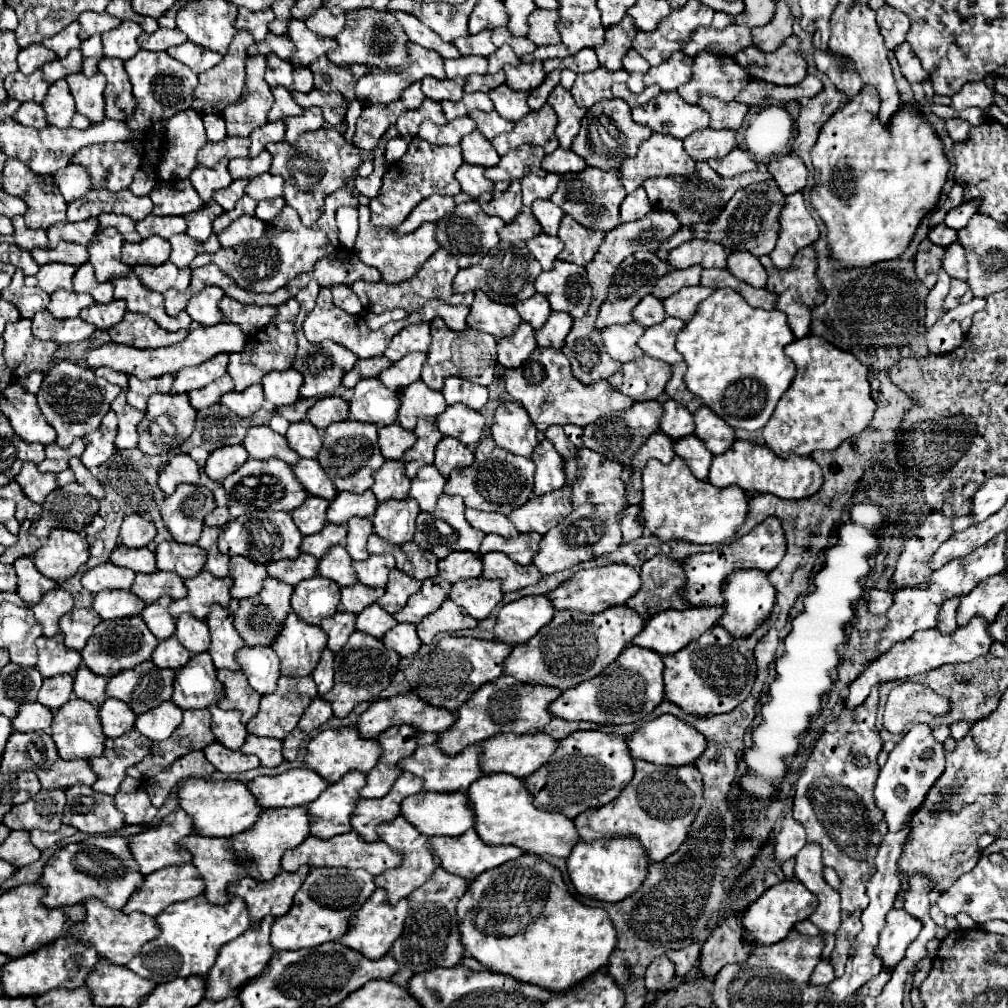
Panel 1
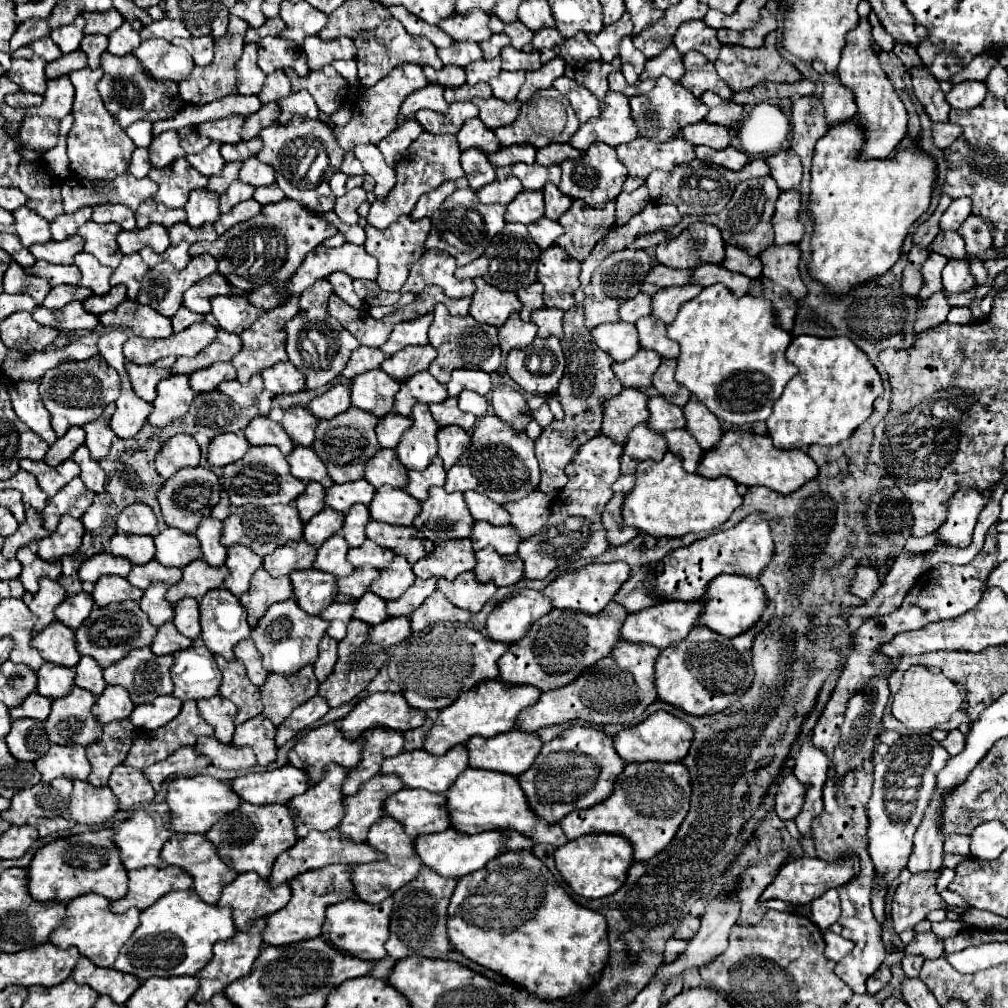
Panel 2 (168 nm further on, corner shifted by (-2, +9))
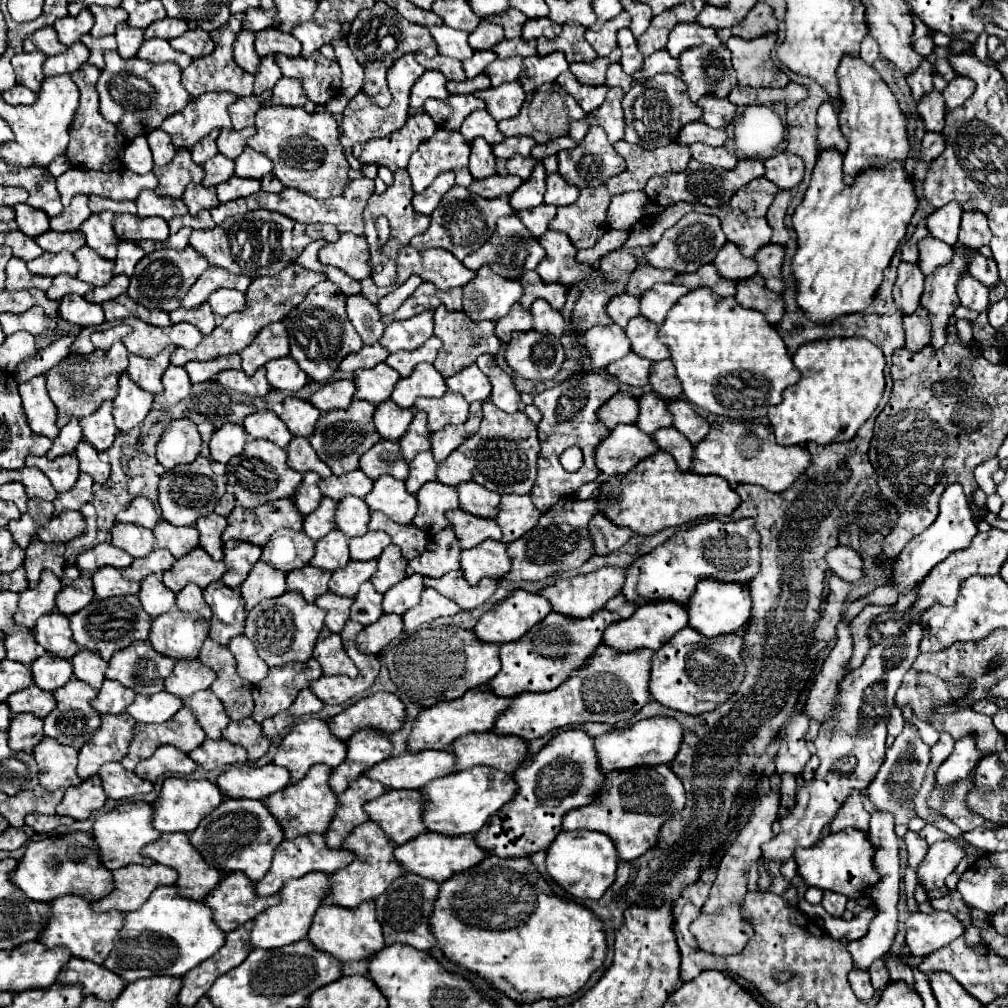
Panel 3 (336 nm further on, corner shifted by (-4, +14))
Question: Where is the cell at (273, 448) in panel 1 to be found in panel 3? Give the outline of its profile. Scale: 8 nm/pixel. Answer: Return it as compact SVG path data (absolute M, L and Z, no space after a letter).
M269 409L249 415L243 425L253 439L269 439L279 447L287 447L291 441L291 433L285 429L285 423Z

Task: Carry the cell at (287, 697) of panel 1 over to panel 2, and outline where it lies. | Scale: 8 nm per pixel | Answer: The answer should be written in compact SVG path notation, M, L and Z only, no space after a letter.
M305 666L291 676L269 674L267 682L259 690L263 702L263 716L279 726L297 706L315 696L317 690L313 666Z

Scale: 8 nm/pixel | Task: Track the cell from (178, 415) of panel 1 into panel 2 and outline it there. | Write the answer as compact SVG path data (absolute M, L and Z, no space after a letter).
M169 376L157 384L157 398L153 402L153 412L149 414L149 424L165 426L171 420L183 416L193 400L193 390L187 376Z

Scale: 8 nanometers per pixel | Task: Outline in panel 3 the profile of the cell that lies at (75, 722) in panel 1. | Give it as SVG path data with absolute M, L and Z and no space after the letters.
M73 679L73 681L69 681L69 685L63 685L61 689L57 689L53 693L57 707L43 719L47 737L51 737L63 745L73 745L75 749L81 749L81 745L85 745L85 741L89 741L91 733L101 725L101 715L91 707L91 701L95 699L95 695L97 695L97 691L79 679Z

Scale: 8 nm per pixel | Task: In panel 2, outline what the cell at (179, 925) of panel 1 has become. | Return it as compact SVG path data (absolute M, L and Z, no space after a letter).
M195 890L171 892L141 912L139 928L125 942L113 968L141 982L153 976L195 976L213 958L213 944L233 934L231 908L205 904Z

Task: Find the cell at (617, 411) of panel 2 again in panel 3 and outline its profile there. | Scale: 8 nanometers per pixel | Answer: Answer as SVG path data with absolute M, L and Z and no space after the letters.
M619 391L599 409L597 415L607 429L615 429L619 423L635 423L639 417L637 399L629 391Z

